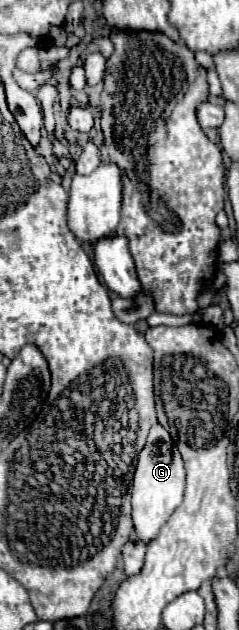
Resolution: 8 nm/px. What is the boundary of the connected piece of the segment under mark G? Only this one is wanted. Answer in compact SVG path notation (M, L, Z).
M157 423L151 427L147 443L139 453L135 475L133 475L133 489L131 489L133 523L141 541L149 543L157 535L157 529L165 525L169 513L173 513L181 505L183 489L185 489L185 467L183 467L181 453L177 451L169 431Z

